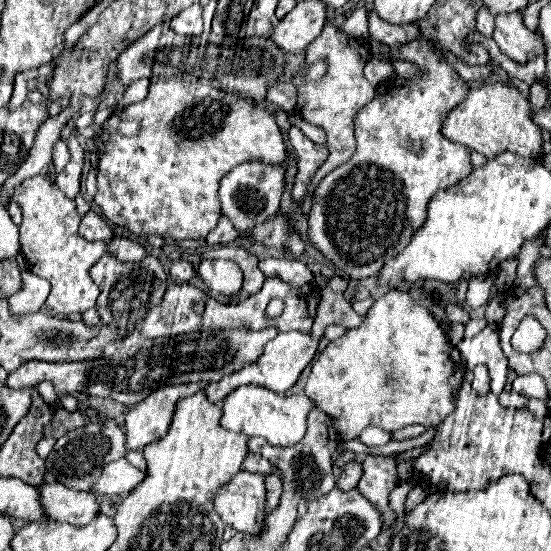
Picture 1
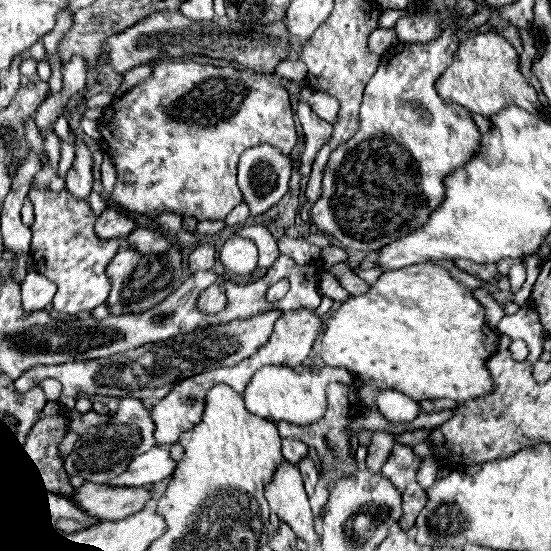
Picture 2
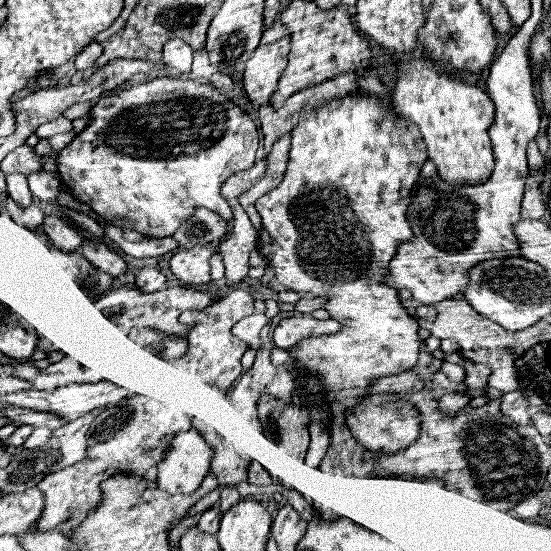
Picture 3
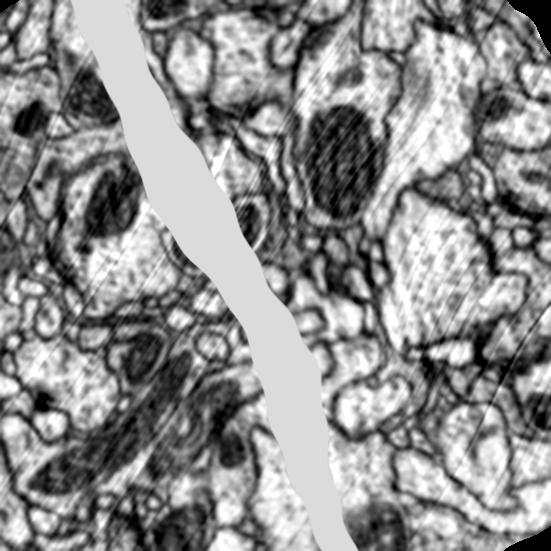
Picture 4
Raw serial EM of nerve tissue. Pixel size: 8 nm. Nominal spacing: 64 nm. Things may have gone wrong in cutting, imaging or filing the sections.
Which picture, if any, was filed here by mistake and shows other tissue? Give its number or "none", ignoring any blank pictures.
none

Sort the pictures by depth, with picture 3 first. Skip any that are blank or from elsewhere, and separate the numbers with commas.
3, 4, 2, 1

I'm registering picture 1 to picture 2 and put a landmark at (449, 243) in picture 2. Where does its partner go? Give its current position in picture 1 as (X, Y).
(421, 264)

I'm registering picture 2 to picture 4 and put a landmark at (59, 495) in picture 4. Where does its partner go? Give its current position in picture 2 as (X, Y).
(10, 356)

